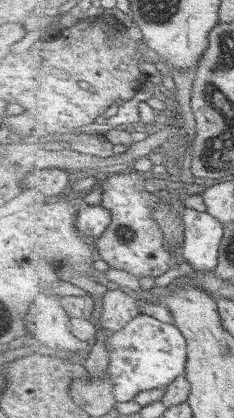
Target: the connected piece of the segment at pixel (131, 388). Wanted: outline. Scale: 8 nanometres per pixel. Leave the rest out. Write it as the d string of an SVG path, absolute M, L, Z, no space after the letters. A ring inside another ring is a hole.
M140 314L134 320L128 322L124 327L111 331L106 340L108 351L108 372L115 384L117 401L130 402L135 400L140 392L156 390L157 388L170 387L180 376L187 372L188 341L184 333L175 325L160 322L148 314Z

